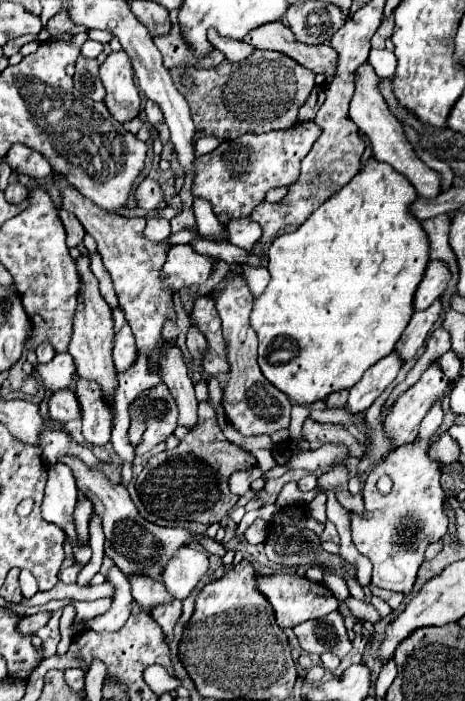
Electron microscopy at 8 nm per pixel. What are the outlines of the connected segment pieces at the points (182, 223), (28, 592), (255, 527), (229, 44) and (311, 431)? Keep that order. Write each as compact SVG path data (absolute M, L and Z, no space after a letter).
M191 208L183 209L183 211L170 220L171 233L176 233L182 229L196 228L196 221L193 210Z
M21 571L21 575L19 575L19 583L21 583L23 597L33 597L33 595L37 593L37 579L35 579L29 571Z
M256 519L245 532L245 537L250 544L263 543L268 535L269 525L262 519Z
M215 31L209 33L209 41L211 41L211 45L215 45L215 49L223 51L229 61L241 61L241 59L249 57L249 55L255 51L253 45L249 45L249 43L245 43L245 41L239 41L239 39L221 37L221 35L217 35Z
M305 419L301 437L309 443L311 449L317 449L323 443L345 443L351 449L351 457L361 457L365 445L359 443L351 433L335 433L335 425L317 423L313 419Z

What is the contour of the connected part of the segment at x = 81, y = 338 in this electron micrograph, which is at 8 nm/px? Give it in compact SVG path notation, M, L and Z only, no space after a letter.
M83 255L77 259L77 263L79 263L79 273L83 273L83 281L87 281L87 289L83 289L83 297L79 299L79 309L75 313L75 333L73 333L73 339L69 345L69 353L75 357L79 377L83 377L87 381L95 381L101 387L103 399L107 401L111 415L115 415L113 397L115 397L115 389L117 389L117 369L111 359L111 345L113 345L113 337L115 337L111 311L99 293L97 279L93 277L93 273L89 269L89 259Z

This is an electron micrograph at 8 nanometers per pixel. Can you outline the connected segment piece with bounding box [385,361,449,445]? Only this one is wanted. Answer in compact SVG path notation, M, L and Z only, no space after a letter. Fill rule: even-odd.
M435 361L429 365L429 369L421 375L421 379L415 385L411 385L403 395L399 395L385 419L387 435L393 439L395 445L415 441L423 417L429 413L435 399L441 399L445 395L447 385L449 379Z

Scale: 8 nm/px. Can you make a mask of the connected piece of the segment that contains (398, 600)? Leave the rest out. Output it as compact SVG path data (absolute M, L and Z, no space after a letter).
M371 587L371 591L373 591L373 595L379 595L379 597L383 597L393 609L397 609L401 603L403 603L403 595L399 593L393 593L393 591L381 591L381 589L377 589L377 587Z

